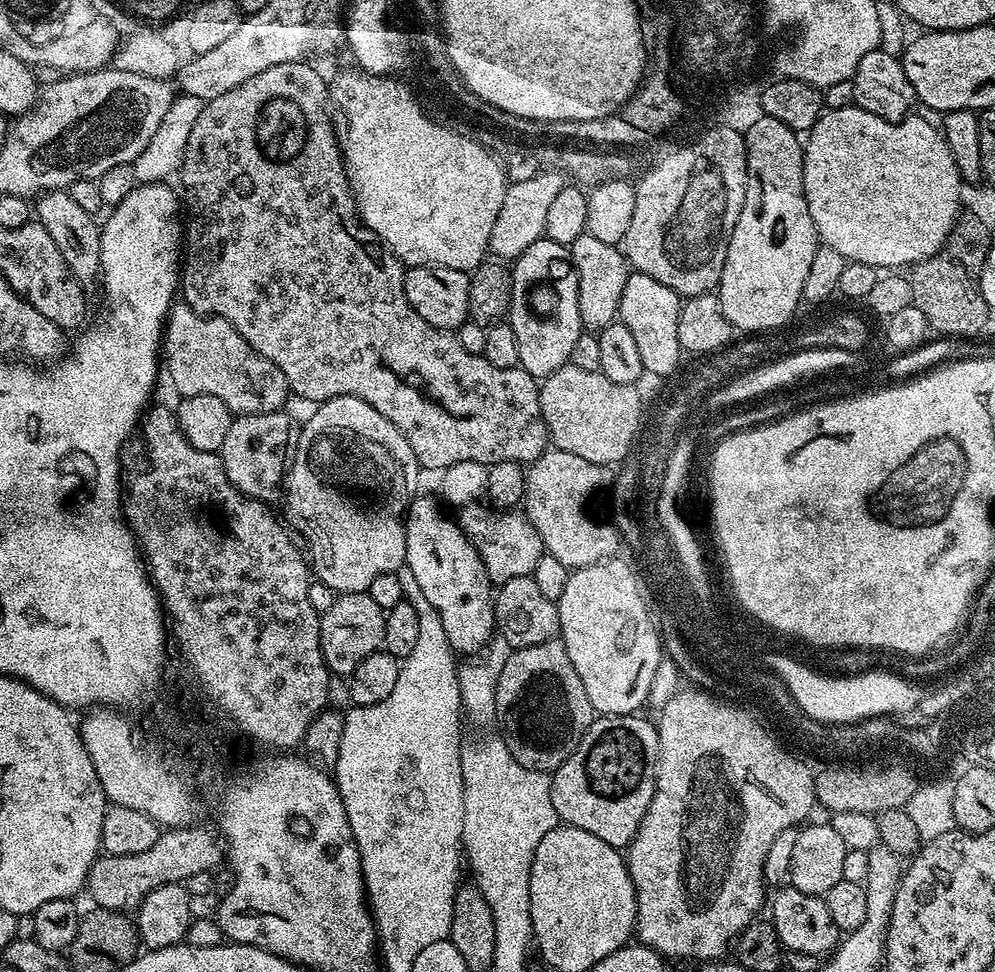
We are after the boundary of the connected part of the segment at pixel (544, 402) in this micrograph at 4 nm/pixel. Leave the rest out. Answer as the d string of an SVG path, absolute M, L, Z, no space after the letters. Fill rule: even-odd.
M569 363L543 377L540 405L551 443L559 451L578 454L591 464L620 456L635 427L636 396L629 391L629 384L610 382L599 371L578 370Z

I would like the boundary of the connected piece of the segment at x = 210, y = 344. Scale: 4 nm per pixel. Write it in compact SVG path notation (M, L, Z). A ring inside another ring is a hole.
M183 302L173 303L168 309L168 318L162 333L162 364L168 367L168 376L176 387L177 397L197 396L210 394L210 398L219 398L226 402L226 406L234 414L247 414L250 412L279 412L290 397L290 389L286 376L278 366L268 361L260 353L256 353L234 330L230 322L221 316L201 316L200 313Z

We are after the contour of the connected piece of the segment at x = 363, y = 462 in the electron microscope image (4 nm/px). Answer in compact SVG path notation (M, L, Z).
M335 396L317 408L320 409L308 421L303 421L294 466L288 474L286 500L288 496L291 527L304 535L311 571L332 594L368 592L371 583L382 572L380 563L384 556L380 552L402 554L406 550L405 516L417 495L416 483L422 469L414 450L410 450L410 442L406 442L398 426L362 398Z

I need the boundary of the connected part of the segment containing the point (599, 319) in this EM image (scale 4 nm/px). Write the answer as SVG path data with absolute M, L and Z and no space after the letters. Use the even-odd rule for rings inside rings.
M587 234L578 237L570 246L572 265L578 274L578 314L581 325L599 330L617 323L622 302L622 290L630 275L630 265L617 245L602 242Z

